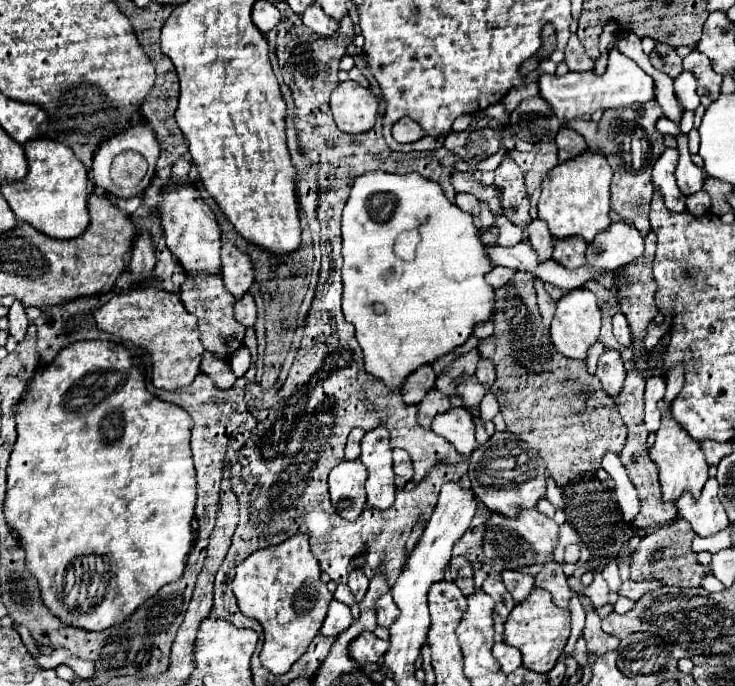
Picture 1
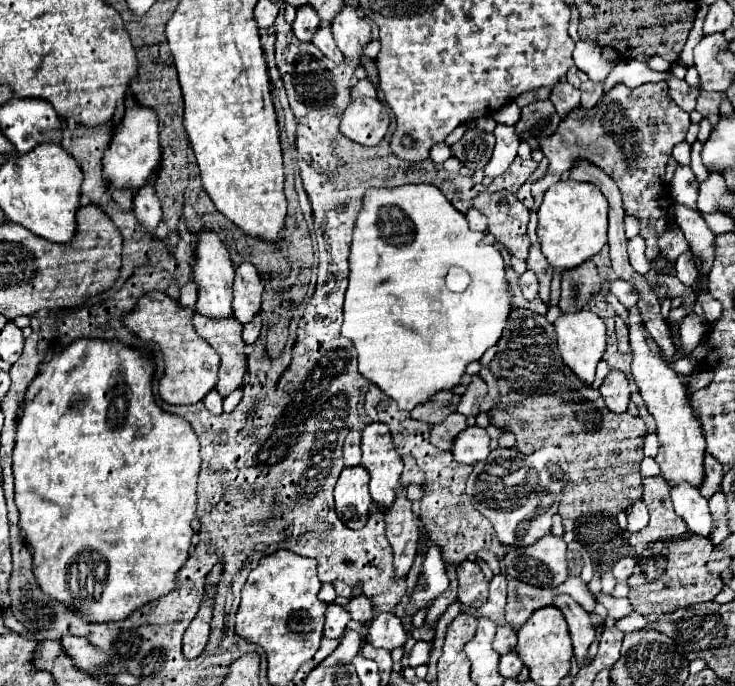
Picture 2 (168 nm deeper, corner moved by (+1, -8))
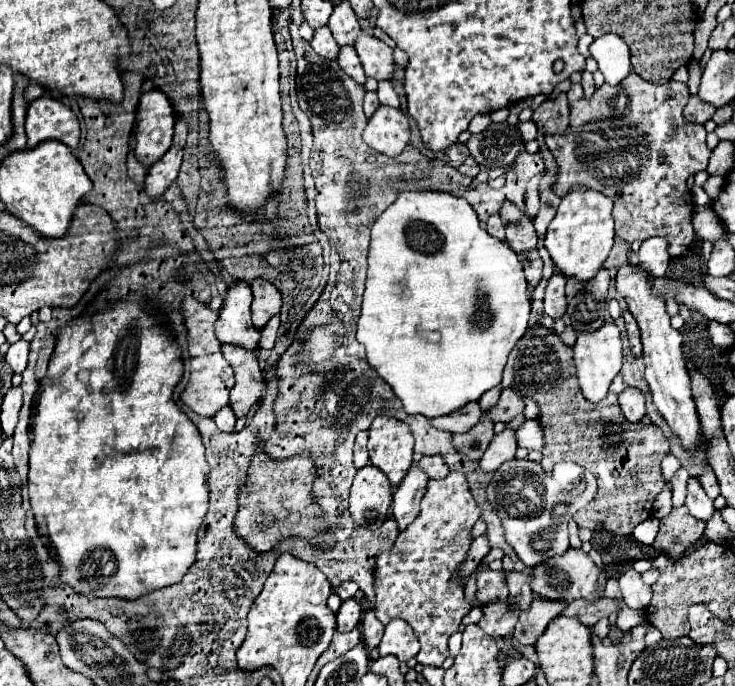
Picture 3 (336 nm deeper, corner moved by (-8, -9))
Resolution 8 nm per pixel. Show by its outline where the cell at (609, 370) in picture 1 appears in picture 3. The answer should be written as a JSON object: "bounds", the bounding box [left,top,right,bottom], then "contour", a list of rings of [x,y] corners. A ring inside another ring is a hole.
{"bounds":[619,388,645,422],"contour":[[[625,388],[619,394],[619,406],[629,422],[639,422],[645,416],[645,398],[639,388]]]}

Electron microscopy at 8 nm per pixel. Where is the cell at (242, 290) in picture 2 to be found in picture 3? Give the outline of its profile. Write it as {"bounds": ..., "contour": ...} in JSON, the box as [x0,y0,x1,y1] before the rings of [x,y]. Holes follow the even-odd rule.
{"bounds":[251,278,281,330],"contour":[[[265,278],[251,280],[251,290],[253,290],[253,304],[251,304],[253,326],[261,330],[269,322],[269,318],[281,310],[281,294]]]}

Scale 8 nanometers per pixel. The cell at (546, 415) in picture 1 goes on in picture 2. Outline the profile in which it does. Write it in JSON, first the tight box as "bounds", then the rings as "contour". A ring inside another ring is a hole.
{"bounds":[490,309,648,521],"contour":[[[512,309],[508,325],[502,339],[498,341],[498,353],[490,363],[490,371],[498,381],[502,393],[502,407],[492,409],[492,423],[498,427],[508,427],[516,435],[516,449],[522,455],[530,455],[540,447],[558,445],[564,449],[570,463],[570,483],[564,489],[564,497],[558,513],[564,519],[576,521],[582,515],[608,515],[616,517],[620,511],[626,511],[632,503],[642,499],[642,477],[640,461],[644,459],[642,445],[648,429],[642,417],[632,417],[628,413],[612,413],[606,409],[606,403],[598,389],[582,383],[562,361],[556,347],[556,331],[542,315],[528,309]]]}

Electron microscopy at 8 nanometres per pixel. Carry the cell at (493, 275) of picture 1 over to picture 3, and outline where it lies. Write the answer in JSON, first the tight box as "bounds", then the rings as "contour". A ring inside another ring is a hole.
{"bounds":[543,274,567,318],"contour":[[[553,274],[549,278],[549,282],[547,282],[545,298],[543,298],[543,310],[551,318],[561,318],[565,308],[567,308],[567,302],[565,302],[565,282],[567,282],[567,278],[563,274]]]}

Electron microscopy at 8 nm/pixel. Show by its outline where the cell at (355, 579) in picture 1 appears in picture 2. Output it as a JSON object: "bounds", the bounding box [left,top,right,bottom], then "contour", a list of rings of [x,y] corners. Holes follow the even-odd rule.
{"bounds":[346,595,374,623],"contour":[[[360,595],[350,599],[350,603],[346,605],[346,611],[352,615],[354,621],[358,623],[372,623],[374,615],[372,615],[372,603],[368,601],[368,597]]]}

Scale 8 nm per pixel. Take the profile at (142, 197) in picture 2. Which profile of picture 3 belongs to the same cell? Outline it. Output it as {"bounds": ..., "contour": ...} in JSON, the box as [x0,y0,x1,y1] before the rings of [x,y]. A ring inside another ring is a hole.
{"bounds":[145,120,187,198],"contour":[[[177,120],[171,148],[167,150],[167,154],[165,154],[159,162],[155,162],[155,164],[147,170],[147,178],[145,178],[145,192],[147,192],[147,196],[151,196],[151,198],[161,198],[161,196],[165,194],[165,190],[175,182],[175,178],[177,178],[177,174],[179,174],[181,158],[183,158],[185,138],[187,138],[185,122]]]}

